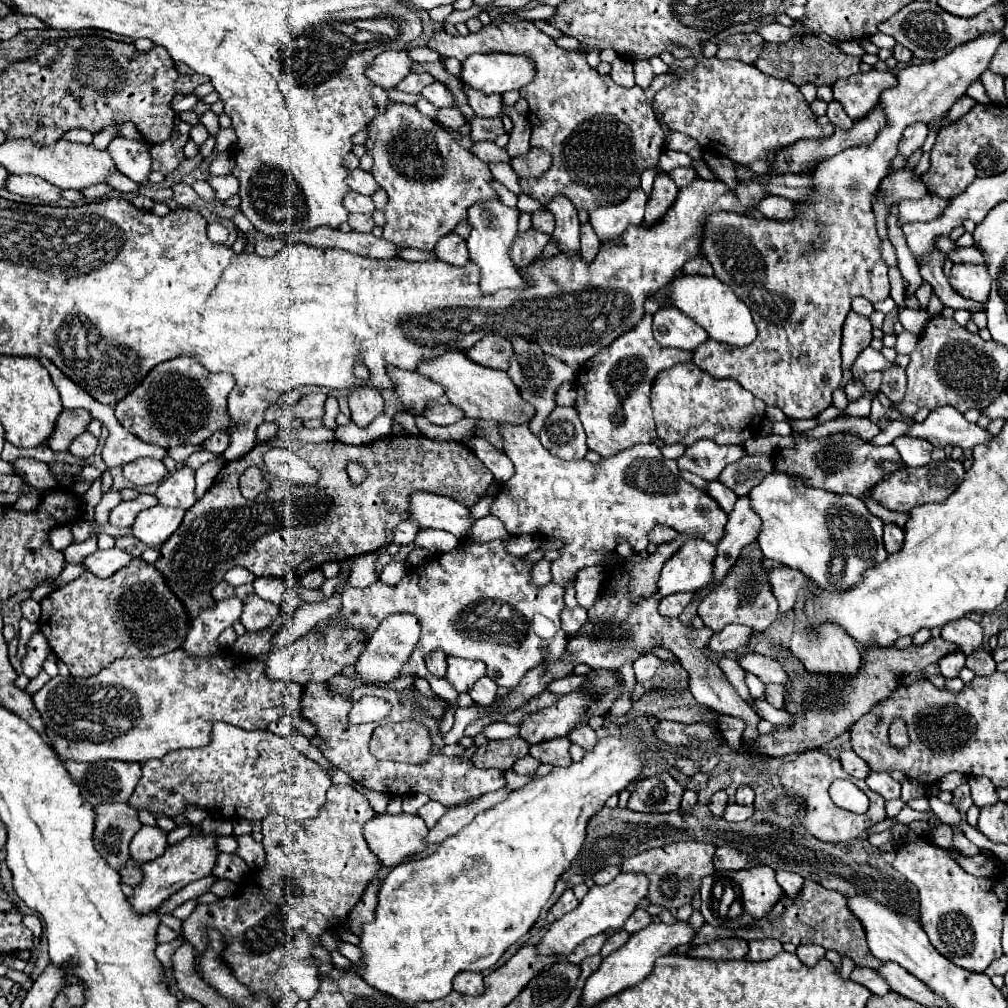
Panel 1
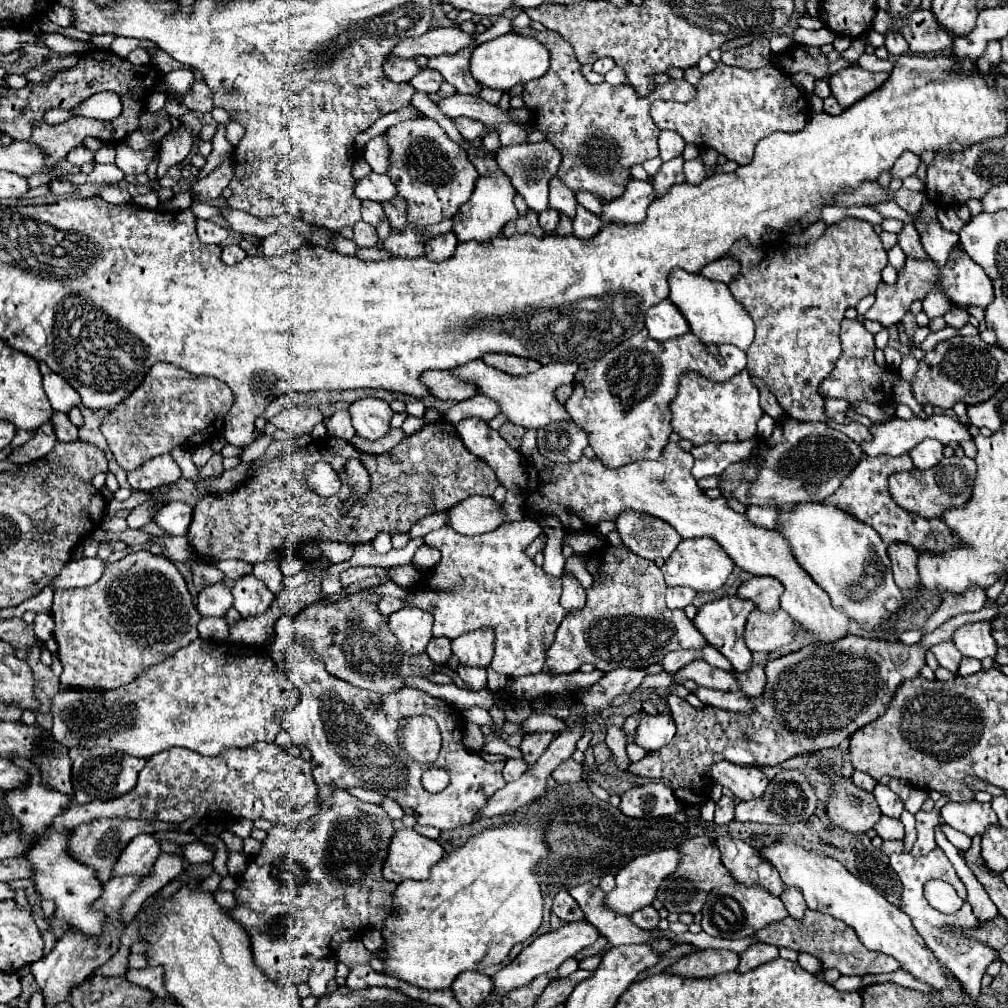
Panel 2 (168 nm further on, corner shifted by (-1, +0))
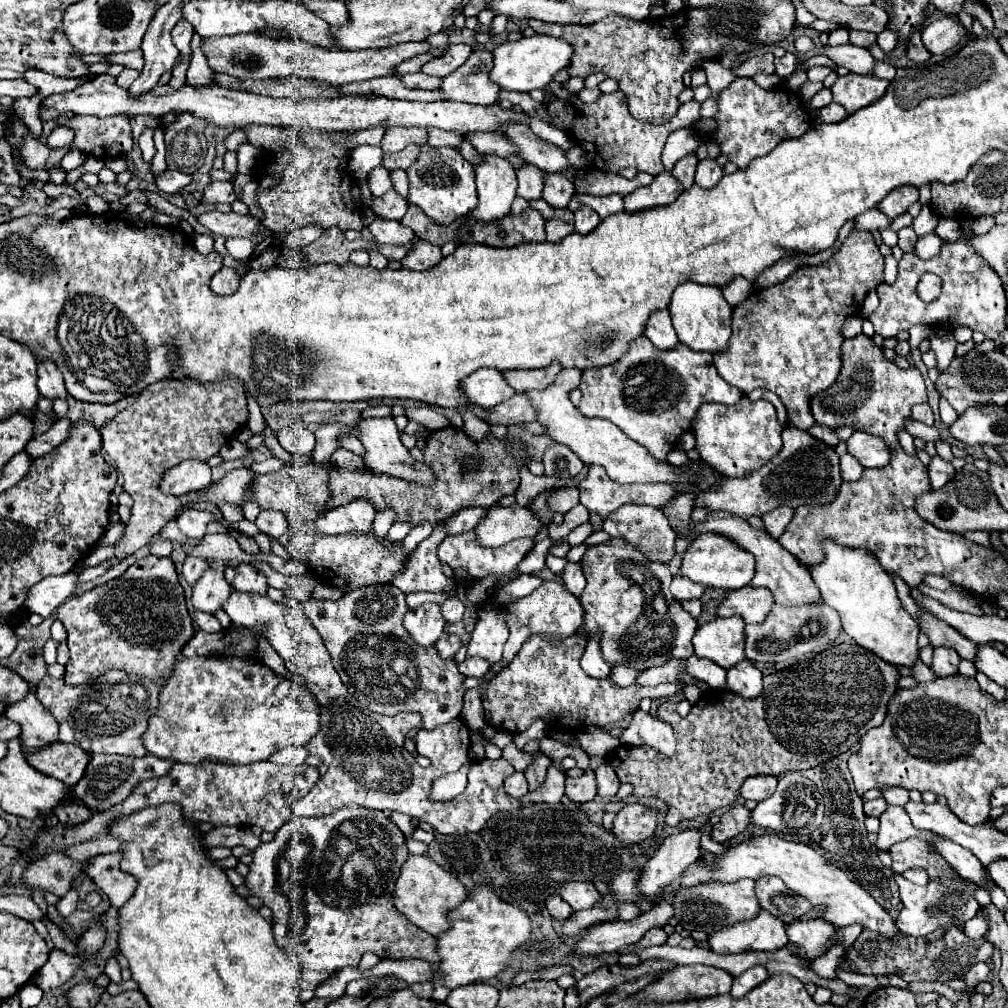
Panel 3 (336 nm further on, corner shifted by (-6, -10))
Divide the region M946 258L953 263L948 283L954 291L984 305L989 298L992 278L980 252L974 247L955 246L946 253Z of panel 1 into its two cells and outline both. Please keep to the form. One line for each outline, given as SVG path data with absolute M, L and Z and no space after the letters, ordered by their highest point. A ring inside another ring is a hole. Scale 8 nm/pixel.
M955 246L955 249L946 253L946 258L953 264L984 264L984 258L980 256L980 252L974 247Z
M953 264L948 283L959 295L985 304L991 290L991 274L984 264Z

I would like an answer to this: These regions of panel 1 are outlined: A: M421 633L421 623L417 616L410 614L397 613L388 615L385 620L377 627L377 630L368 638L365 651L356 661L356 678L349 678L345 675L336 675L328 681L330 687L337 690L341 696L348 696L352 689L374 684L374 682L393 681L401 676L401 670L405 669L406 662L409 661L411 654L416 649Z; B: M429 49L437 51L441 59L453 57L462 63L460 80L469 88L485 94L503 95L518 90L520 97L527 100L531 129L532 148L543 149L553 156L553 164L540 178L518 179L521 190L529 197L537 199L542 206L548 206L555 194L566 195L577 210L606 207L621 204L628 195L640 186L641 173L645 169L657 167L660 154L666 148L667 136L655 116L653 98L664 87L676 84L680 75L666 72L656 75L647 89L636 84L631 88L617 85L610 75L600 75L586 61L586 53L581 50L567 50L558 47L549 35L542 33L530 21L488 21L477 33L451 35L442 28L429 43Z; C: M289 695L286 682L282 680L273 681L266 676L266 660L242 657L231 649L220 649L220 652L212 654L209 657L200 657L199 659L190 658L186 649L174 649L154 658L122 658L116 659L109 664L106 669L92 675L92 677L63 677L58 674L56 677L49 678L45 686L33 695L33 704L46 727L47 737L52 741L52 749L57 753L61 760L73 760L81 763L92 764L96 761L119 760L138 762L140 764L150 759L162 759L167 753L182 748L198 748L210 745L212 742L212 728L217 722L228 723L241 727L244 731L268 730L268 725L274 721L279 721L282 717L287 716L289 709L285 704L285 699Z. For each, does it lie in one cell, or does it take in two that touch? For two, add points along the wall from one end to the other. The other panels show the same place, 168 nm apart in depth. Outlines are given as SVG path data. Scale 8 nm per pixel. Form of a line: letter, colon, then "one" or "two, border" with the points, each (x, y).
A: one
B: two, border (463, 63), (477, 52), (525, 54), (534, 62), (536, 73), (530, 82), (517, 89)
C: one

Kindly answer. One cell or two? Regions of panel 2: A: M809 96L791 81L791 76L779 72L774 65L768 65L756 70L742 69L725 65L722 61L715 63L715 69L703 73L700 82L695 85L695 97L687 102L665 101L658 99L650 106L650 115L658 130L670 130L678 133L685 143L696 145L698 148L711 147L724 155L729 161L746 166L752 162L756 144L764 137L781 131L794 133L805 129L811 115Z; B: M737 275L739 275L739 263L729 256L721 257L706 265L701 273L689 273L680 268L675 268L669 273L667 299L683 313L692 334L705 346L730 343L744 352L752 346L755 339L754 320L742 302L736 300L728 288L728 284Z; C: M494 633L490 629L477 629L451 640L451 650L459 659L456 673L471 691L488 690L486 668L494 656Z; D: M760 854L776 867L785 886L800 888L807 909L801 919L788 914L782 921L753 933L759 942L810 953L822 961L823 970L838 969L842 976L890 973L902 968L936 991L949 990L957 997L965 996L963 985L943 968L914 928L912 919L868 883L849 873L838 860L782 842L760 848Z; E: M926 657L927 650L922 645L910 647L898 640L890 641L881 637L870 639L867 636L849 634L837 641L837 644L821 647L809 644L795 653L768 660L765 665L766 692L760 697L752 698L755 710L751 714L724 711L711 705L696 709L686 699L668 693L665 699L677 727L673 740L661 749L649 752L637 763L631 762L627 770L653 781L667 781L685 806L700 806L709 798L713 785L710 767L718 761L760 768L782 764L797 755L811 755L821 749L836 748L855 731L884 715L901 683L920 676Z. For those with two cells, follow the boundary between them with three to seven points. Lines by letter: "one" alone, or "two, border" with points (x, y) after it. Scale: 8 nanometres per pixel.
A: one
B: two, border (700, 274), (709, 279), (720, 280), (727, 284)
C: two, border (459, 665), (472, 666), (485, 668)
D: two, border (807, 908), (828, 913), (845, 922), (862, 944), (872, 951), (891, 956), (900, 968)
E: one

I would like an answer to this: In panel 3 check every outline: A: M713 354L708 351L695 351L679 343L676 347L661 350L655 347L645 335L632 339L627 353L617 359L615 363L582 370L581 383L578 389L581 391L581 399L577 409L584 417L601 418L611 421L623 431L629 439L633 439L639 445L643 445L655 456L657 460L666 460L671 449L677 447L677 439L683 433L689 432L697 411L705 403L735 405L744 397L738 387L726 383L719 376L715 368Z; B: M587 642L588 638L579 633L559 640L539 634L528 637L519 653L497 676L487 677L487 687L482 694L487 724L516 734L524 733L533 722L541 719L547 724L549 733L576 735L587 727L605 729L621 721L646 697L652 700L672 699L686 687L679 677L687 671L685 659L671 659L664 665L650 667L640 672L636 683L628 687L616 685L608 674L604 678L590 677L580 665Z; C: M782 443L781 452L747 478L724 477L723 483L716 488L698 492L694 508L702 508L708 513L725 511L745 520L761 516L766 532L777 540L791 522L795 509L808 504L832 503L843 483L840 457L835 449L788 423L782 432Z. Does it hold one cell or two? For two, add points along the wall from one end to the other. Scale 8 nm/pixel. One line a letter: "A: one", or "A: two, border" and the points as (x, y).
A: one
B: two, border (680, 682), (659, 683), (655, 685), (636, 683)
C: two, border (794, 509), (788, 505), (776, 506), (761, 516)

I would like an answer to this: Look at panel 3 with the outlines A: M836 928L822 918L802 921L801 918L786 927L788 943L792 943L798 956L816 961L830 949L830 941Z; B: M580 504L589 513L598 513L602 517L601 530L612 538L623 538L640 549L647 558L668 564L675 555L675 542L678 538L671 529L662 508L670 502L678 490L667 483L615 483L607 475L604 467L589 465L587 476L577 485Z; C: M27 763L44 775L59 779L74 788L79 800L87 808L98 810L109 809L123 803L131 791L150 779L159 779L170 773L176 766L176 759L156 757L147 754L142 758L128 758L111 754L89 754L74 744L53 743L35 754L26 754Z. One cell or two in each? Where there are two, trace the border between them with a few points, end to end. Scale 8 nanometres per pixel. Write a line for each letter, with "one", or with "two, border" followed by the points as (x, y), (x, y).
A: one
B: two, border (661, 510), (650, 505), (626, 503), (602, 519)
C: two, border (91, 754), (85, 772), (74, 787)

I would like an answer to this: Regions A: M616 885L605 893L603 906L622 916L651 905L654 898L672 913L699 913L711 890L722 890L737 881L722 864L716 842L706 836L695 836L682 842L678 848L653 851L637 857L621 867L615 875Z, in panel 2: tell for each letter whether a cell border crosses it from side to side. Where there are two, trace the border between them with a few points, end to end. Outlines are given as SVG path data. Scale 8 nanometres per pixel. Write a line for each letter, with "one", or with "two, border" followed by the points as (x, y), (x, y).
A: two, border (677, 848), (679, 858), (675, 869), (661, 881), (656, 890), (656, 897)

